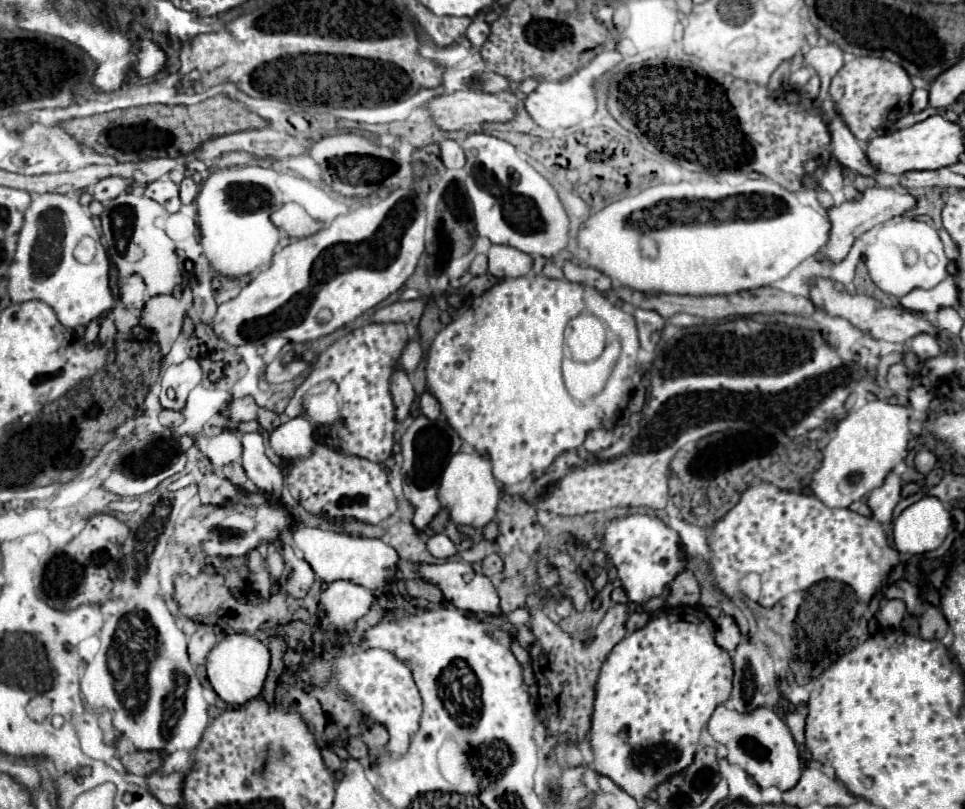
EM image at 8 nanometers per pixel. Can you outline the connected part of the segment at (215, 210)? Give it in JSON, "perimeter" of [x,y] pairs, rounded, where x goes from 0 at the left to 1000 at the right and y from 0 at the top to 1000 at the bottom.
{"perimeter":[[[242,205],[242,208],[222,210],[213,220],[213,225],[209,227],[209,232],[203,242],[207,299],[209,299],[209,307],[211,307],[211,316],[216,319],[220,331],[226,334],[226,339],[230,339],[234,344],[240,344],[240,346],[249,346],[249,344],[261,339],[263,334],[267,334],[272,329],[280,329],[282,314],[284,314],[284,309],[290,299],[290,282],[286,282],[282,277],[280,265],[294,252],[294,240],[286,230],[286,220],[288,220],[288,213],[282,210],[282,208]]]}

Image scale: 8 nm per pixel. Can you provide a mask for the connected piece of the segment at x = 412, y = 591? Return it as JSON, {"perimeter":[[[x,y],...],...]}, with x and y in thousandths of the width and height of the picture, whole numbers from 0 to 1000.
{"perimeter":[[[430,714],[421,719],[421,734],[425,739],[439,739],[449,745],[456,745],[459,743],[458,732],[455,727],[436,714]]]}

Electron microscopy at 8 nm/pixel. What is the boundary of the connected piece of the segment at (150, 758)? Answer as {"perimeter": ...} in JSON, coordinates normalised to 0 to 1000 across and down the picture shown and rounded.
{"perimeter":[[[135,930],[124,937],[126,947],[131,954],[141,957],[141,959],[153,959],[158,952],[162,952],[168,944],[168,932],[166,930]]]}

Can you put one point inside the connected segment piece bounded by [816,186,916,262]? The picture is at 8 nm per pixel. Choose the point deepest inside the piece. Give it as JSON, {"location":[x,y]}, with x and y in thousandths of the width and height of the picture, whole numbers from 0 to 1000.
{"location":[908,253]}

